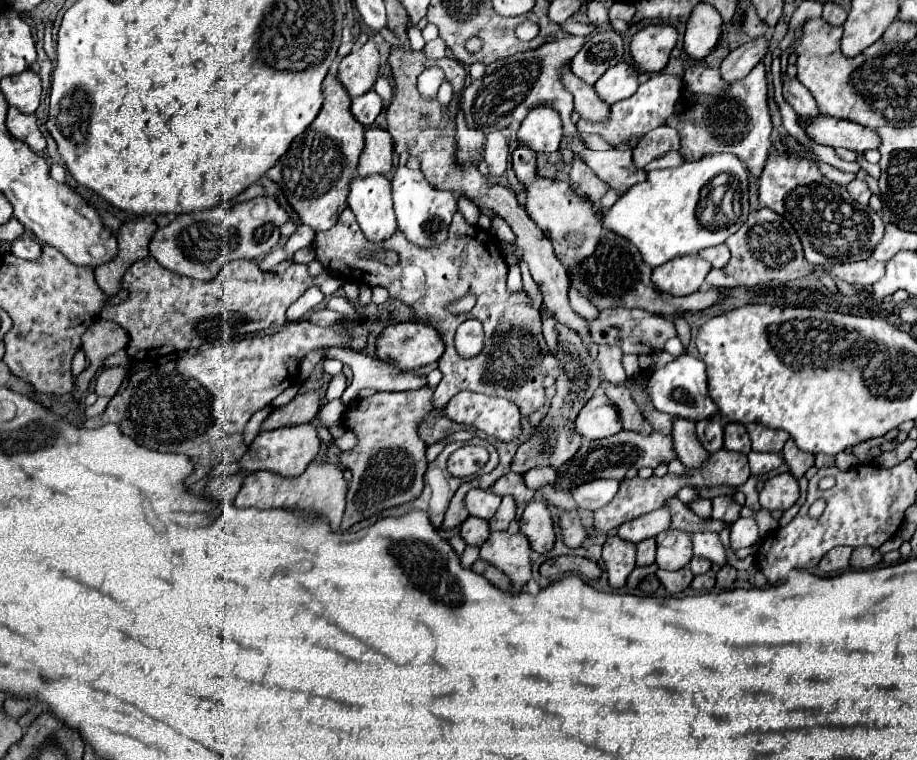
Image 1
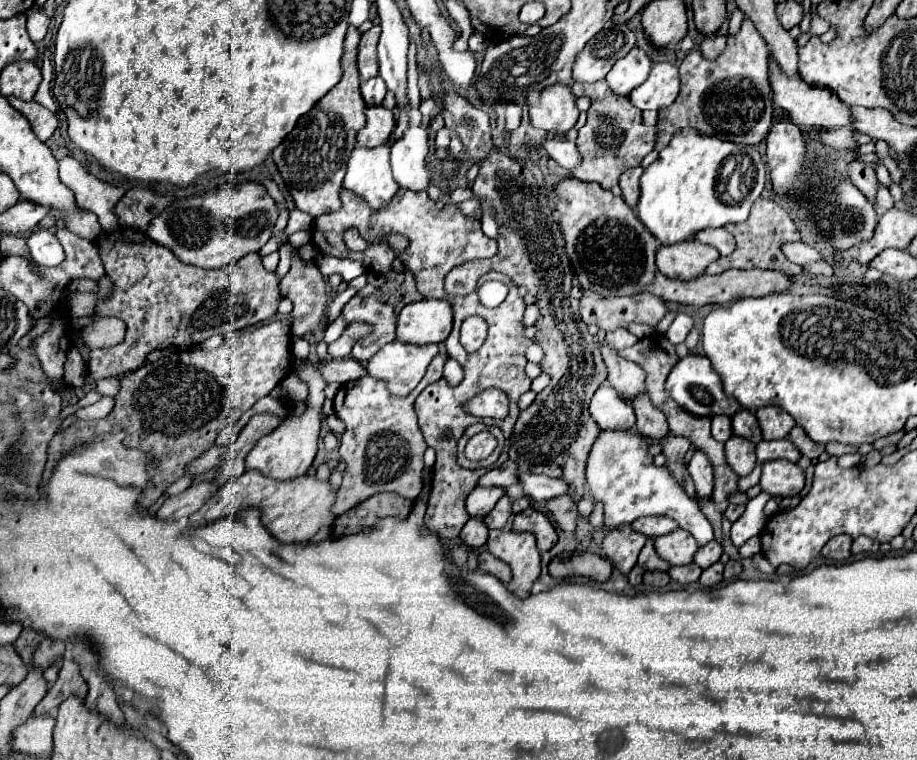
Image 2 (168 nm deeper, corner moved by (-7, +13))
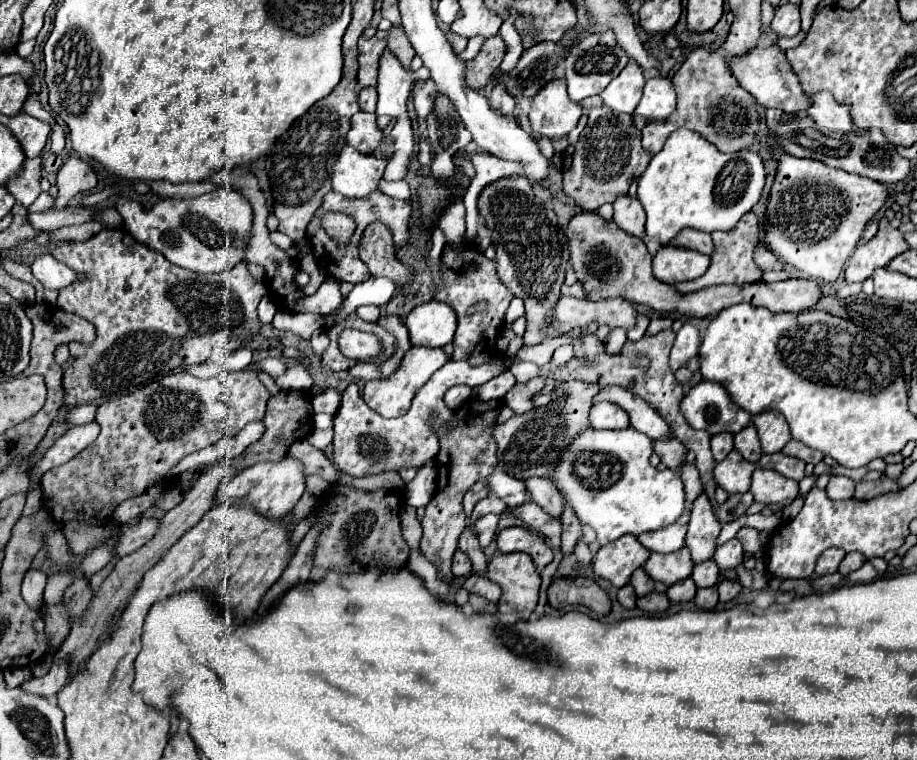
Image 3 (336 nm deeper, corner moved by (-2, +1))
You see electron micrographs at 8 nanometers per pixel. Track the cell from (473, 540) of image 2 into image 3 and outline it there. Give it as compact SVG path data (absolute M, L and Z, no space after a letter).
M456 550L454 558L452 558L452 574L458 578L472 574L472 562L468 562L468 556L462 554L460 550Z

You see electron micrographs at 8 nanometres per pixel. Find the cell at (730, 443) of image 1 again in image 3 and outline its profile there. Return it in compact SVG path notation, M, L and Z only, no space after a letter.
M750 424L744 430L740 430L738 434L734 434L734 448L752 464L756 464L762 456L762 448L760 448L760 440L756 434L756 428Z

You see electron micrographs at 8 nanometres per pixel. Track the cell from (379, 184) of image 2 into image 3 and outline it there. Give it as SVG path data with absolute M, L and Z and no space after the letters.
M342 146L332 166L332 190L346 198L364 198L378 188L386 158L360 154L352 146Z

